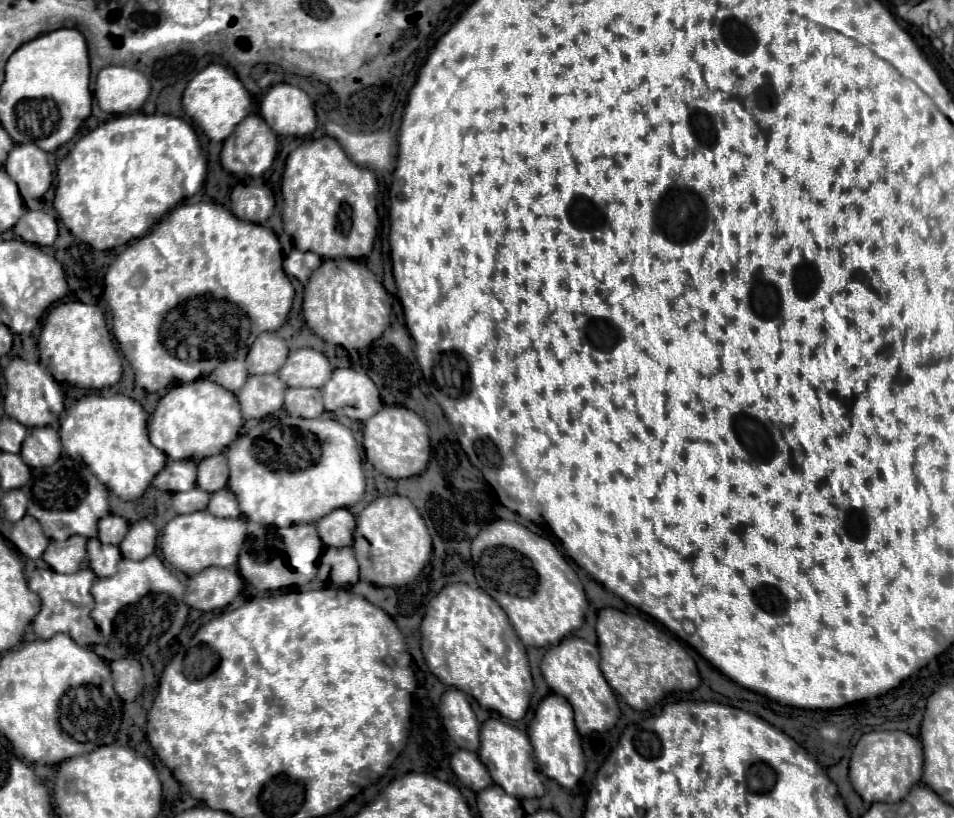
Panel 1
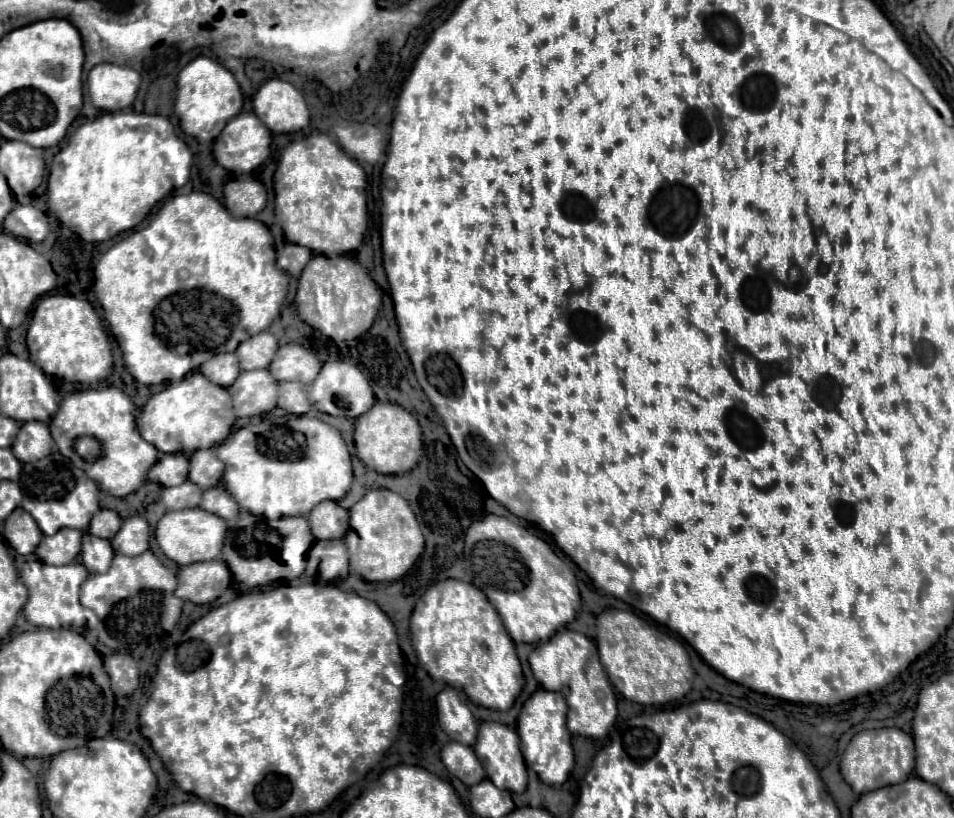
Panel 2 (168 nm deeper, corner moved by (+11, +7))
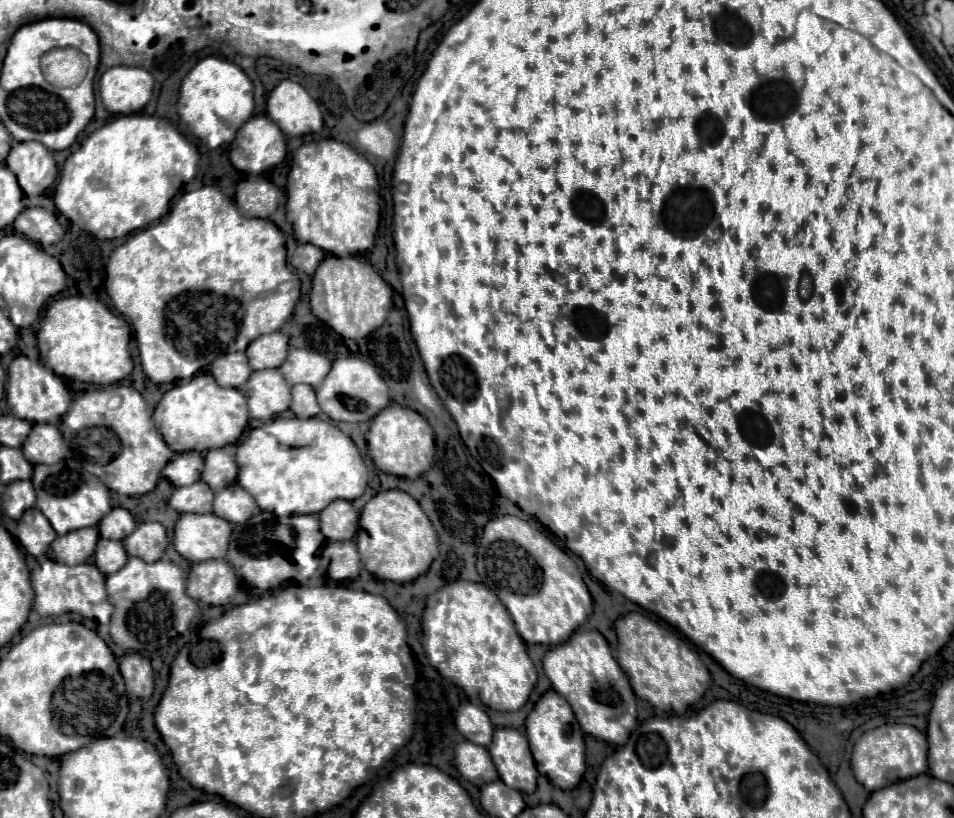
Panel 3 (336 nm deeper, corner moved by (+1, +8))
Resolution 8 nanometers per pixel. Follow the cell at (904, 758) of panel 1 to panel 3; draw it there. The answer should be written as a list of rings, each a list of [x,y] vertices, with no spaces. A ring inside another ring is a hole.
[[[885,724],[873,728],[857,740],[851,756],[851,768],[857,782],[861,782],[869,792],[907,780],[919,772],[917,768],[927,768],[927,740],[917,728],[907,724]]]

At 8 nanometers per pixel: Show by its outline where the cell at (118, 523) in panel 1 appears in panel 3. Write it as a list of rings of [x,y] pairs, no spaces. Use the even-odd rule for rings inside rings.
[[[113,508],[101,522],[99,522],[99,534],[101,538],[111,540],[123,540],[135,530],[135,520],[125,508]]]

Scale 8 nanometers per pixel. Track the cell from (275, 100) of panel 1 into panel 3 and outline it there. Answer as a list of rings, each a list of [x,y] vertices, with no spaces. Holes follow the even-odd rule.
[[[291,80],[279,82],[267,98],[267,114],[285,136],[303,136],[319,132],[324,126],[323,116],[317,102],[307,90]]]

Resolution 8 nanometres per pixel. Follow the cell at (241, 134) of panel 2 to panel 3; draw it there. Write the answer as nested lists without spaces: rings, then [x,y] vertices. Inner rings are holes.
[[[253,116],[239,128],[229,160],[237,170],[257,175],[283,162],[285,154],[285,136],[279,126],[267,116]]]

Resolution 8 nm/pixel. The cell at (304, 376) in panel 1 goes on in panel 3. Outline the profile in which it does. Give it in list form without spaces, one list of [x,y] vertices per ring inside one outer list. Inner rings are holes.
[[[293,348],[287,360],[283,362],[283,366],[279,368],[279,372],[283,372],[289,386],[309,384],[313,388],[325,380],[329,370],[331,370],[331,362],[323,354],[315,350],[299,350],[299,348]]]

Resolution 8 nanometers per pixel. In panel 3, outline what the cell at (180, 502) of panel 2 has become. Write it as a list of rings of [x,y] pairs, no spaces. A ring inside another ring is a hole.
[[[195,482],[187,488],[175,488],[169,504],[181,514],[181,512],[197,512],[207,514],[213,512],[213,490],[207,488],[203,482]]]

